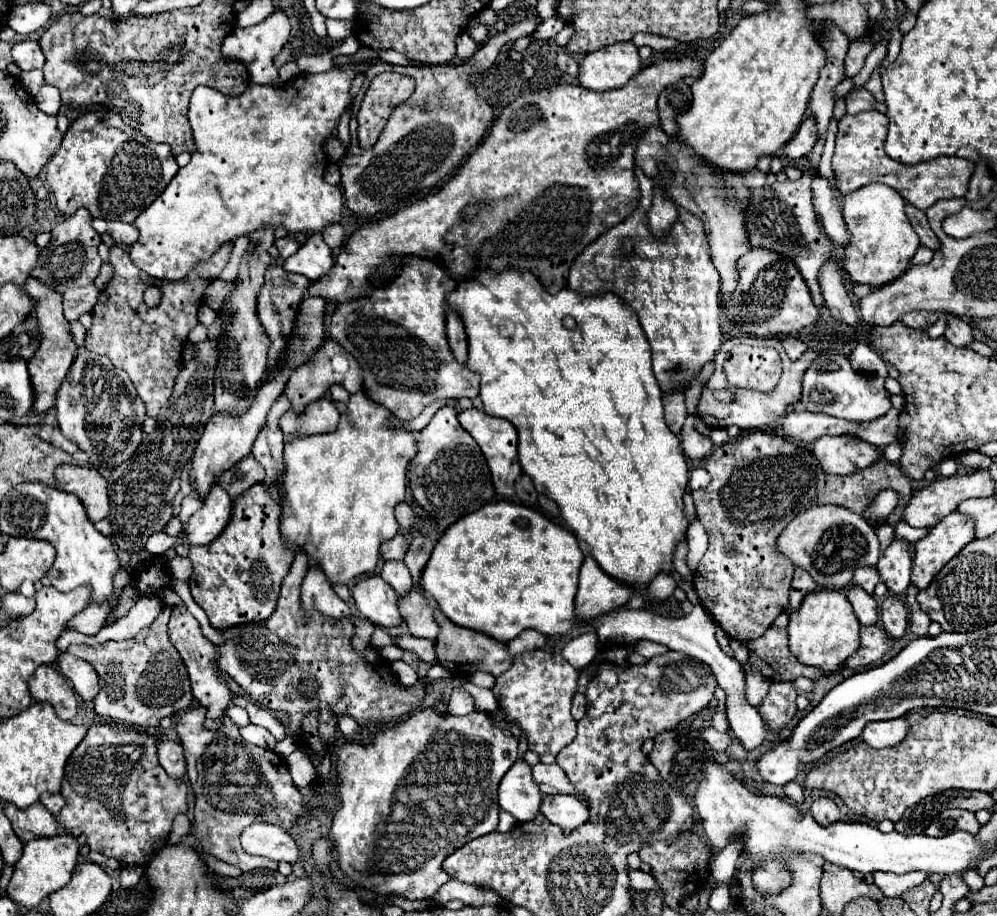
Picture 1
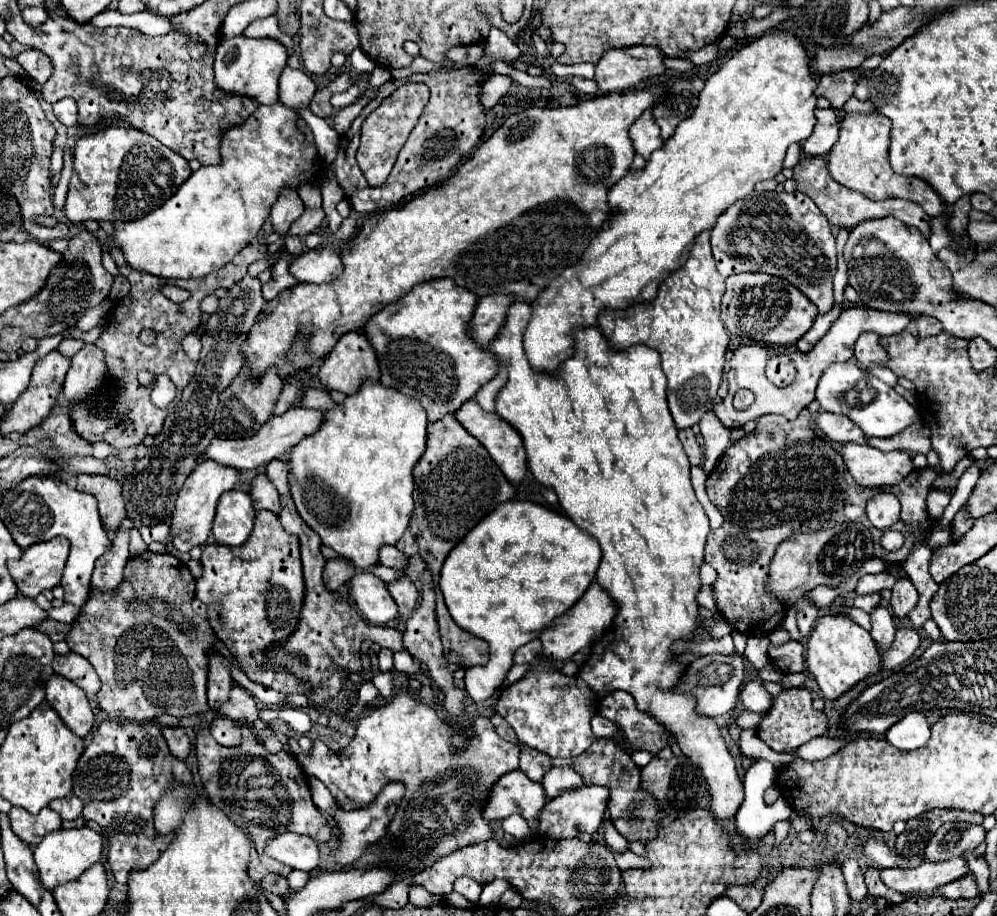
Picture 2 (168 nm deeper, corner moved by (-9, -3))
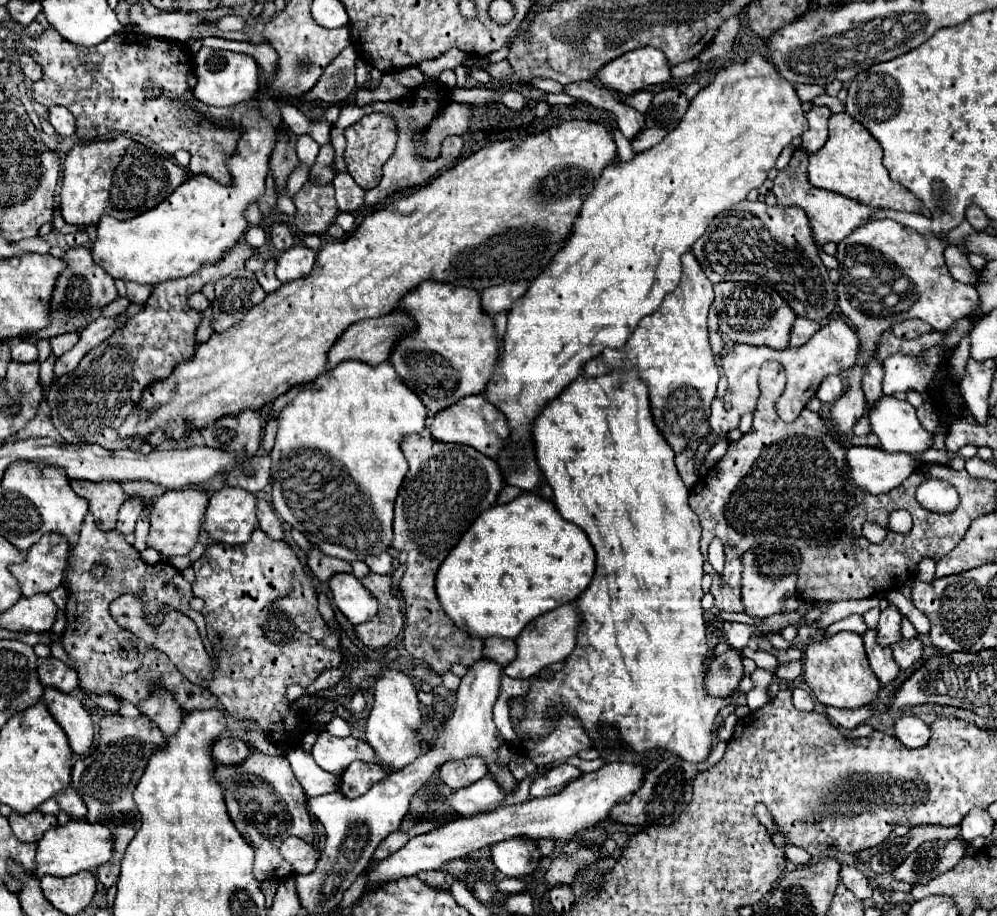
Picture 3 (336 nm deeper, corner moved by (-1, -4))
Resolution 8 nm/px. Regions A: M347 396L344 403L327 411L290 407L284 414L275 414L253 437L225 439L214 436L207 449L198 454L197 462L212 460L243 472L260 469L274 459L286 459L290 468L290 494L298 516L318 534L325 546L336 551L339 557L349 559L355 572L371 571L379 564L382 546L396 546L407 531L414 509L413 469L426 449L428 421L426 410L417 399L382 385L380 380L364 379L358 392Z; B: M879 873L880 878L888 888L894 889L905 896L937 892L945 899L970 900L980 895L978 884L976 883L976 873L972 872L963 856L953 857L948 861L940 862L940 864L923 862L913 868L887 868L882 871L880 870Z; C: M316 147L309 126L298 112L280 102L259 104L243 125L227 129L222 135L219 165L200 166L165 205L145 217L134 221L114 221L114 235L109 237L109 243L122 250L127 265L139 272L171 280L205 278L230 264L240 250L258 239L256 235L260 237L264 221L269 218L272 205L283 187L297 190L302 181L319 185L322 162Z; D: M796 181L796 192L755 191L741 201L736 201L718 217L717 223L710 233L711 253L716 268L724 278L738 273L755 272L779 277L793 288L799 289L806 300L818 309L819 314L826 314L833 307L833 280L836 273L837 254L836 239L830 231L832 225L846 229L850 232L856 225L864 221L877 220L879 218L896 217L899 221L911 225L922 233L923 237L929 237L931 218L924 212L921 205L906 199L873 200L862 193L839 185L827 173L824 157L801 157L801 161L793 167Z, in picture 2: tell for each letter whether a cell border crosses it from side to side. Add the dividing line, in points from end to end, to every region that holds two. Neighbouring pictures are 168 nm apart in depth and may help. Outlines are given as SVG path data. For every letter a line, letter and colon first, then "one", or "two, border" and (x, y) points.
A: two, border (325, 411), (317, 428), (298, 441), (288, 451), (285, 456), (286, 458)
B: two, border (973, 872), (961, 876), (948, 884), (944, 884), (937, 892)
C: one
D: two, border (797, 193), (805, 194), (830, 223)

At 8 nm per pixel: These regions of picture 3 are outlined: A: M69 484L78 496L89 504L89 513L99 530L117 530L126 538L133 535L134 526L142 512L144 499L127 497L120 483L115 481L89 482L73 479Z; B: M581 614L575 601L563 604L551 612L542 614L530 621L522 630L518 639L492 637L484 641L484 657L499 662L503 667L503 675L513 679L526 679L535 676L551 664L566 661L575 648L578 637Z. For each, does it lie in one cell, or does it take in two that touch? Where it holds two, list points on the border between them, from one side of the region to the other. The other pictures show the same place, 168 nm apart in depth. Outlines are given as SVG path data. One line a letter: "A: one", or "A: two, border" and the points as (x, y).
A: two, border (127, 497), (118, 509), (115, 529)
B: two, border (515, 640), (515, 657), (503, 667)

